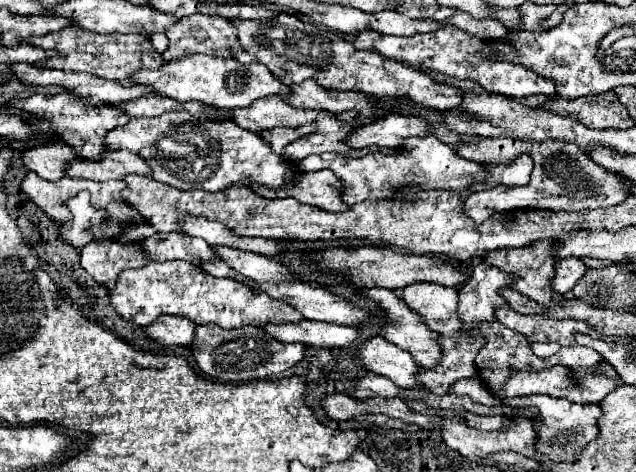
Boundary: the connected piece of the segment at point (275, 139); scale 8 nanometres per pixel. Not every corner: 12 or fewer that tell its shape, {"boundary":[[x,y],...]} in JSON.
{"boundary":[[311,126],[297,130],[261,132],[259,136],[281,154],[289,142],[309,134]]}

